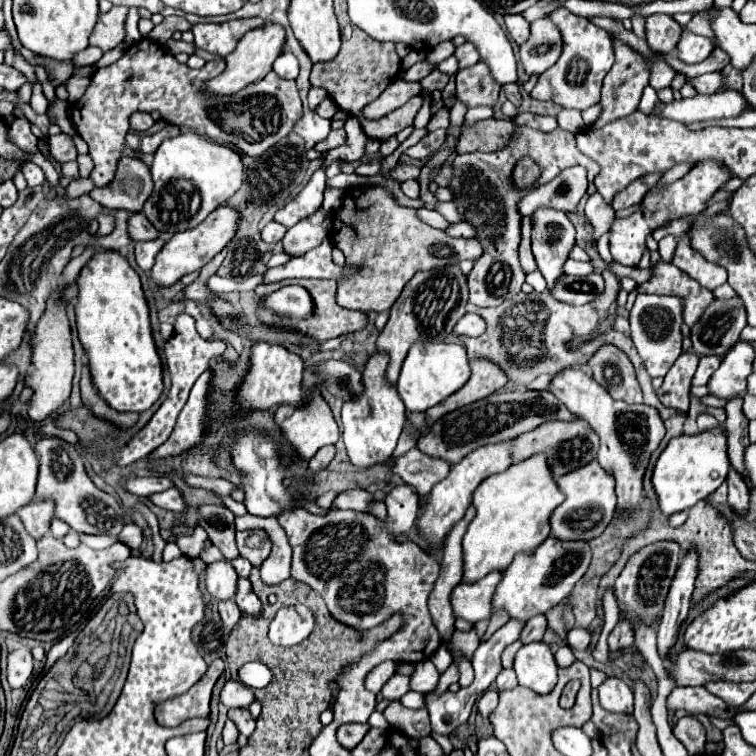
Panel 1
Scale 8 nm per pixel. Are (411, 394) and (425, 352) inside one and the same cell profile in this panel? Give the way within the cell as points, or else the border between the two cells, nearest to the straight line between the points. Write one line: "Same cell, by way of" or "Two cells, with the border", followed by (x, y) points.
Same cell, by way of (417, 372)

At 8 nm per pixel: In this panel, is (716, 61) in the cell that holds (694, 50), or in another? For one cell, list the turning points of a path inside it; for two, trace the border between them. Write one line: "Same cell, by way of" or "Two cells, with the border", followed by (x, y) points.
Two cells, with the border (674, 53), (678, 57), (678, 59), (680, 59), (680, 61), (683, 61), (686, 64), (693, 65), (704, 61), (713, 52), (716, 45)

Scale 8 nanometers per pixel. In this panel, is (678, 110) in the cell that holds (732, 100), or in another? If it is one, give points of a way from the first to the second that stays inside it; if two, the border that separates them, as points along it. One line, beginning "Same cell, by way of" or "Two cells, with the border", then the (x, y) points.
Same cell, by way of (705, 107)

